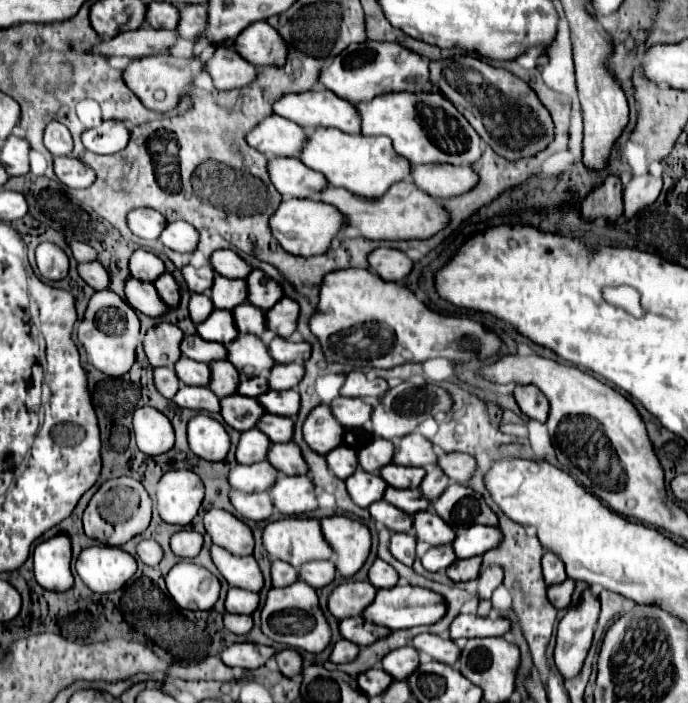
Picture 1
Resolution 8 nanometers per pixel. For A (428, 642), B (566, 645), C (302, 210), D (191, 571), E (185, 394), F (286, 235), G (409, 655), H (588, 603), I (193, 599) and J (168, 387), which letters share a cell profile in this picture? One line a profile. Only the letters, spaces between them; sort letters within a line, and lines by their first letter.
A
B H
C F
D I
E
G
J

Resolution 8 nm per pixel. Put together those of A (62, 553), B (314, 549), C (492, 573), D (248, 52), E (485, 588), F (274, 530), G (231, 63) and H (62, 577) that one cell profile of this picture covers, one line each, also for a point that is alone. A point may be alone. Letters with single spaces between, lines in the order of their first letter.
A H
B F
C E
D
G

